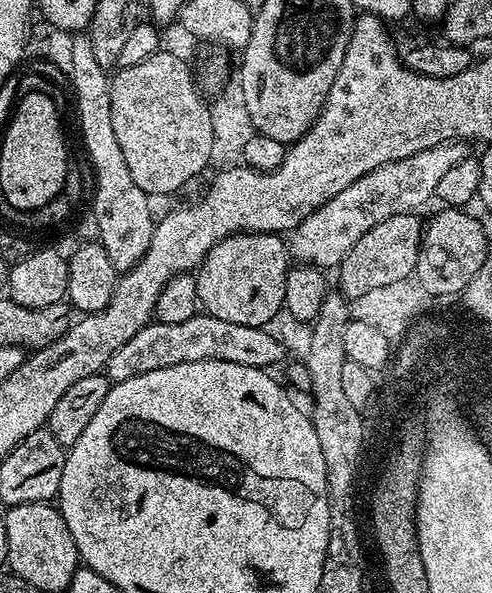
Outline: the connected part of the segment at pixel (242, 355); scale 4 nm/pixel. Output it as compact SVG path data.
M199 311L184 323L160 323L151 320L112 359L108 359L104 373L111 382L136 379L136 375L148 375L148 371L161 371L164 367L176 367L180 363L197 361L223 361L240 363L244 367L273 370L273 365L281 366L287 360L286 349L270 334L269 328L257 325L244 327L244 323L227 323L216 319L210 313Z

